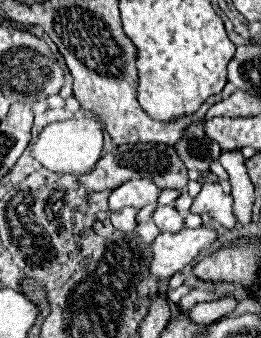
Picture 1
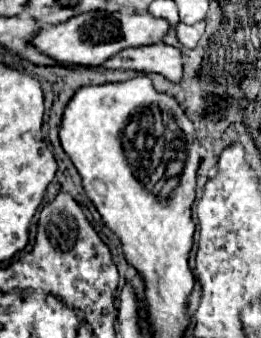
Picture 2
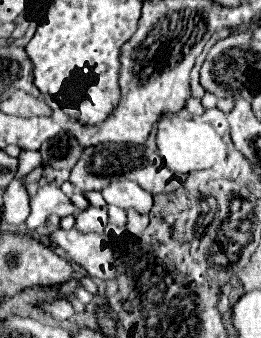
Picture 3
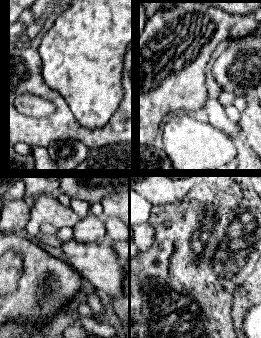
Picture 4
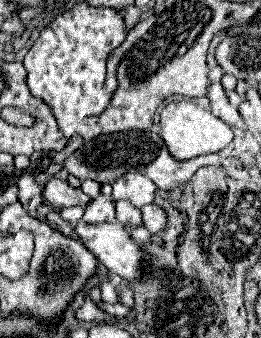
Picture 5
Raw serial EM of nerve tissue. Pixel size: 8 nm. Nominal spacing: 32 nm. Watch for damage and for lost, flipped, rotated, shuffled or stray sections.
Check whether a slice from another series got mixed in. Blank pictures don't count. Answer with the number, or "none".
2

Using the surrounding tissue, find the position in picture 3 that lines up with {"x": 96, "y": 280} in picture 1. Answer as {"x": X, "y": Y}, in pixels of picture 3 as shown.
{"x": 164, "y": 280}

